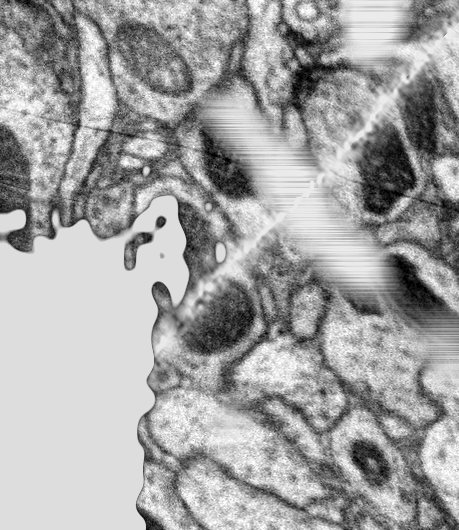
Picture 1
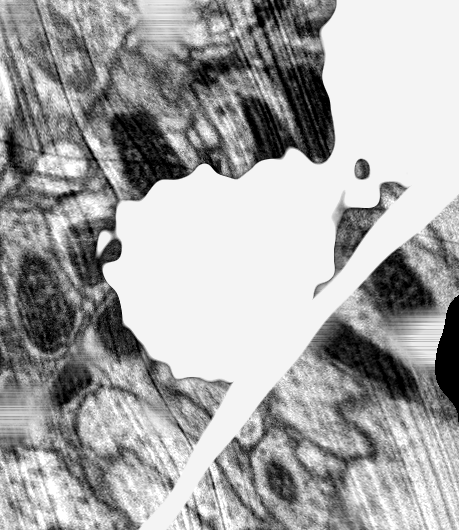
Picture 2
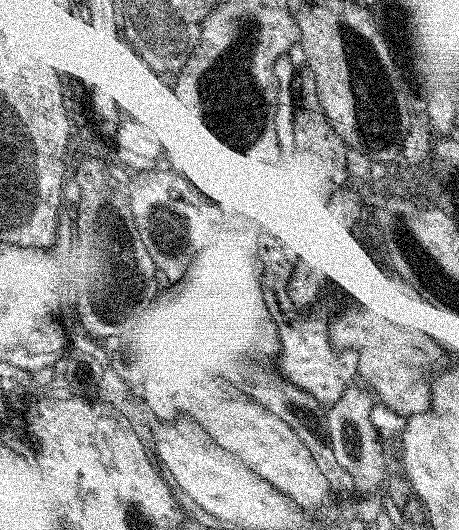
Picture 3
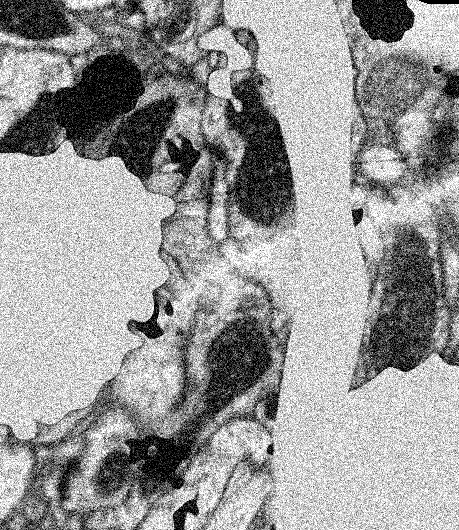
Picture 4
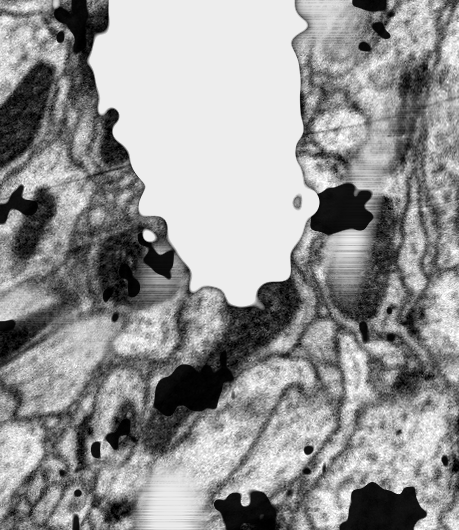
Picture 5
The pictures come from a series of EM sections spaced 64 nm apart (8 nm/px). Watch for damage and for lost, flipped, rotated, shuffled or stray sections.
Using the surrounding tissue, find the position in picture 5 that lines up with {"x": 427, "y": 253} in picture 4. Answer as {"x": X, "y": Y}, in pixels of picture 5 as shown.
{"x": 392, "y": 226}

